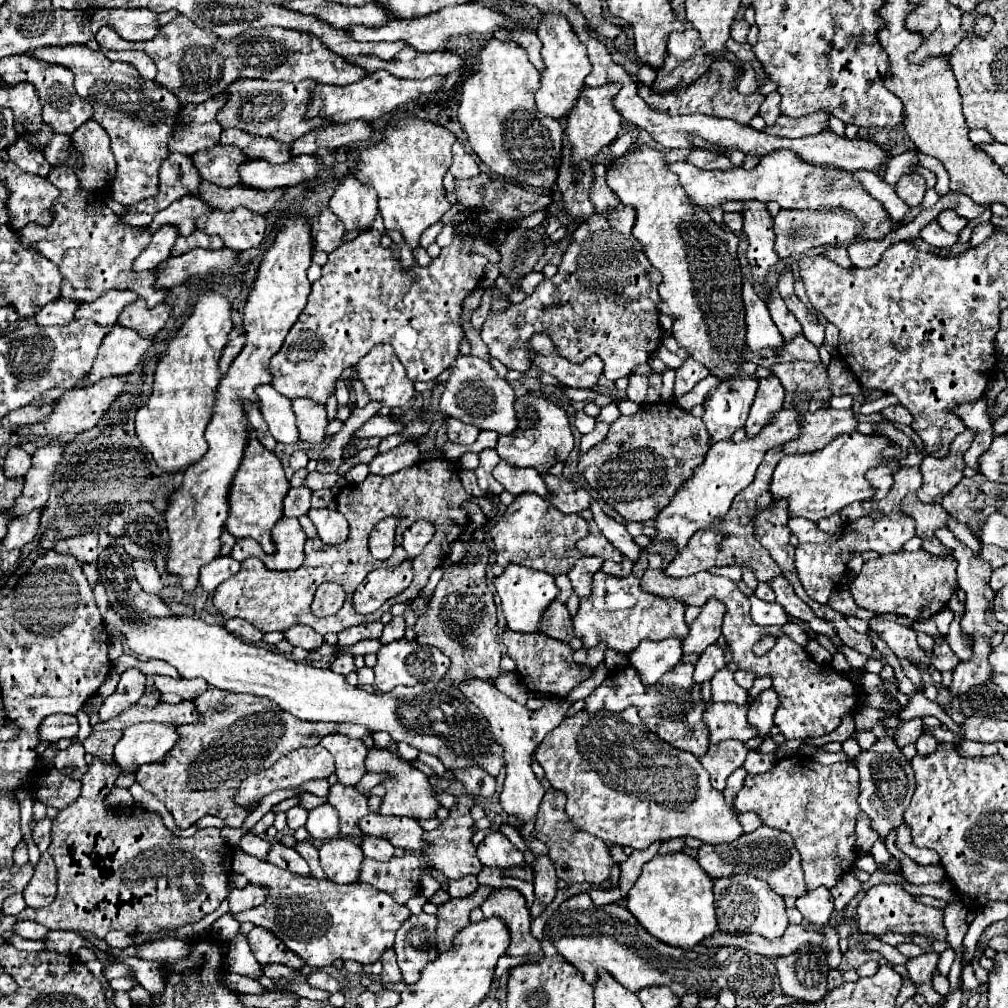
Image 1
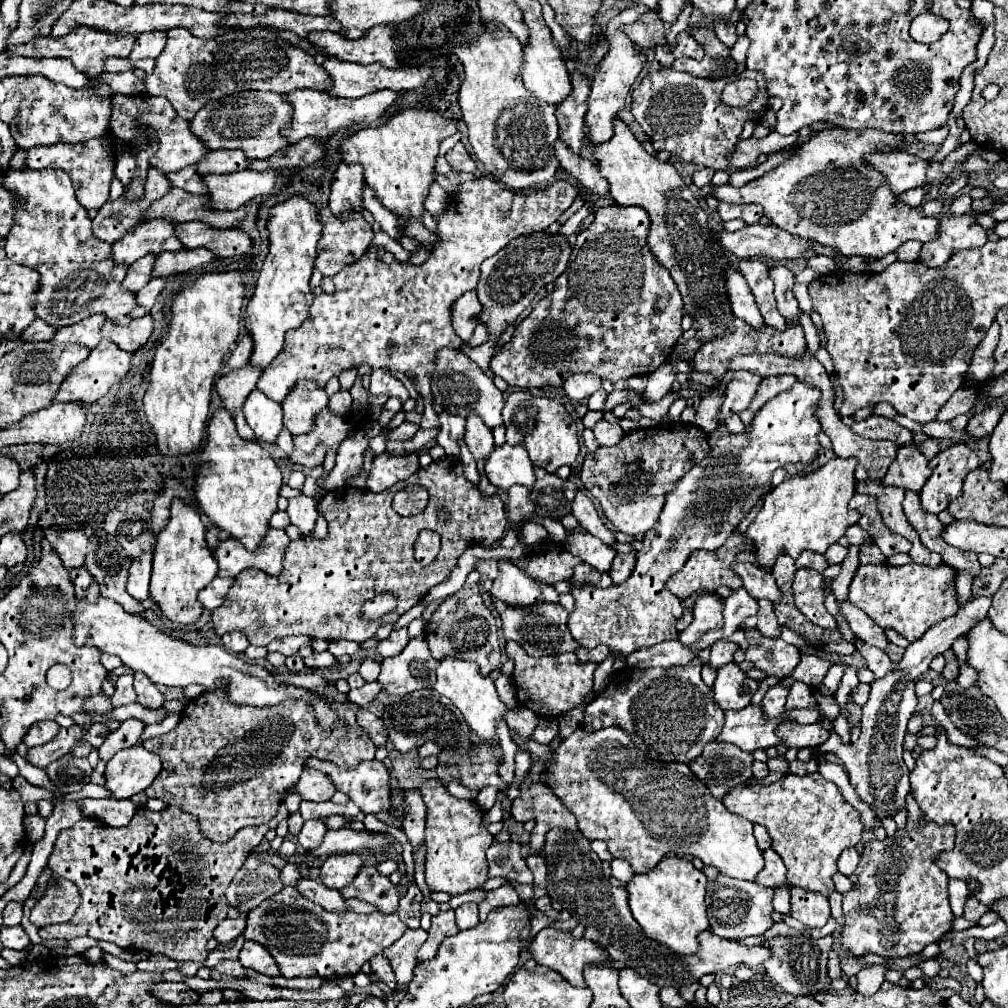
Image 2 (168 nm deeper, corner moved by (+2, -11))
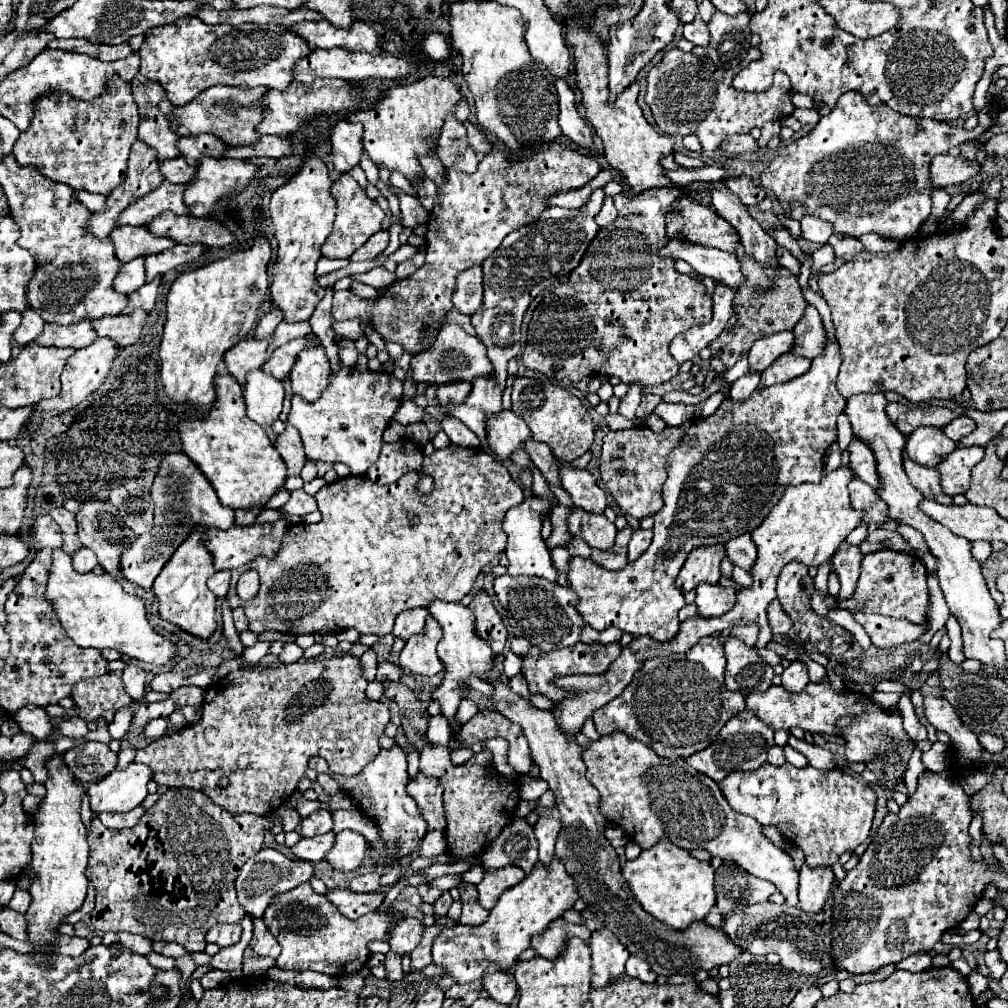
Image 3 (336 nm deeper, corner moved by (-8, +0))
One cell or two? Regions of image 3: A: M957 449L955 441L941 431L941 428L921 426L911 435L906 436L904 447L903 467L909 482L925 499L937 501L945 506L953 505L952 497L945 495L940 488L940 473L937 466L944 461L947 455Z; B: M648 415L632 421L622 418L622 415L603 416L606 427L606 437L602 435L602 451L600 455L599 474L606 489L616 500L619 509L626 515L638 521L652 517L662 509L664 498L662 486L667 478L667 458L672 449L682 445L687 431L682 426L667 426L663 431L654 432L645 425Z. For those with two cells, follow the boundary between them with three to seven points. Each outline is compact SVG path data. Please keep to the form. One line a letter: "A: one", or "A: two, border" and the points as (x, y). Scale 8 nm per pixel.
A: two, border (904, 455), (925, 466), (936, 467)
B: two, border (644, 424), (639, 423), (630, 428), (607, 431)

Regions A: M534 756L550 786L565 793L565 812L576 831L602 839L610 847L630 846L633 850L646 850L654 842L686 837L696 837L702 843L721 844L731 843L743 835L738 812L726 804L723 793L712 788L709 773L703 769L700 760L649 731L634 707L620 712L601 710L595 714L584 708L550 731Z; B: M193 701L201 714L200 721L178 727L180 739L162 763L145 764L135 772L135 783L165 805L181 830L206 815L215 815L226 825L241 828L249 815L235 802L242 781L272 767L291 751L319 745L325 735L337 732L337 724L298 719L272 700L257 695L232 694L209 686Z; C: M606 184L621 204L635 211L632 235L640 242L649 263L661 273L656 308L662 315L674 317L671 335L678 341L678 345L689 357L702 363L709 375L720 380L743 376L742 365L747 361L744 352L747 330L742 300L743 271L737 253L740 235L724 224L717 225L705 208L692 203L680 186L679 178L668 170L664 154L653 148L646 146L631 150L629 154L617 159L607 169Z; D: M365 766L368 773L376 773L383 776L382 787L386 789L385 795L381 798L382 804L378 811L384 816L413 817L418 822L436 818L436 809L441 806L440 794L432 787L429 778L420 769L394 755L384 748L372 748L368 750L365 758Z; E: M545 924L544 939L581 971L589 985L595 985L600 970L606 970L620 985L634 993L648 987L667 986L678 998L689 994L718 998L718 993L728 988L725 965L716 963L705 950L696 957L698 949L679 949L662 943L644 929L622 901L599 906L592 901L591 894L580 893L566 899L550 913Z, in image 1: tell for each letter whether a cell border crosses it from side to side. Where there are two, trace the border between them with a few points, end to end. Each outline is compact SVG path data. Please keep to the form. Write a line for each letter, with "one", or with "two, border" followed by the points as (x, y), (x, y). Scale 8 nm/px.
A: one
B: one
C: one
D: one
E: one

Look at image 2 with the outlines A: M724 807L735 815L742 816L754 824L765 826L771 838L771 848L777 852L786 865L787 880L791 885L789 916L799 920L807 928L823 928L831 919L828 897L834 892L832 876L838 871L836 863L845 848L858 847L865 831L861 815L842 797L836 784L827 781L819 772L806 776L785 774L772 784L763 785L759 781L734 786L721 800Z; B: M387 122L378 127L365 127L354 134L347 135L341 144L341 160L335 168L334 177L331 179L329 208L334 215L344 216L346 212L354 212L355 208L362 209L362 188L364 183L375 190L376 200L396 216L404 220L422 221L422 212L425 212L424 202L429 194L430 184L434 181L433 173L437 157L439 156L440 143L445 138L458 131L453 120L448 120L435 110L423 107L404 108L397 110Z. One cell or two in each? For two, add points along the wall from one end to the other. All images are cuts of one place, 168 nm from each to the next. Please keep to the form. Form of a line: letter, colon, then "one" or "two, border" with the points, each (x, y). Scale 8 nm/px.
A: two, border (791, 887), (795, 885), (809, 891), (822, 893), (827, 897)
B: two, border (341, 159), (349, 163), (357, 162), (362, 167), (364, 182)

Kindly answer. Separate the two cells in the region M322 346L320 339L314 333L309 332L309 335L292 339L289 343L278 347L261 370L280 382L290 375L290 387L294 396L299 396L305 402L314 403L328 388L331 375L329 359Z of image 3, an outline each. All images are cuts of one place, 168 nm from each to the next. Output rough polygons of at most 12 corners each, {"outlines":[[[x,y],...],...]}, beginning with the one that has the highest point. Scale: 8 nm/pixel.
{"outlines":[[[314,333],[278,347],[261,370],[283,382],[299,353],[322,346]],[[323,347],[299,353],[290,374],[294,396],[314,403],[328,388]]]}

